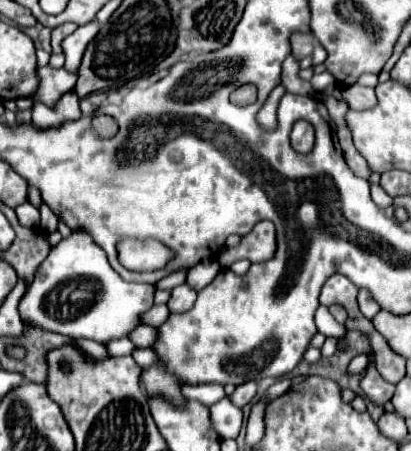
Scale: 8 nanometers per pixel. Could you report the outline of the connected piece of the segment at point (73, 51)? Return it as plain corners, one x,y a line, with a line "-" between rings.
91,21
83,27
79,27
75,33
71,33
69,37
63,39
61,47
63,47
63,53
65,53
65,69
77,73
79,69
79,63
81,63
81,57
85,53
85,47
89,45
89,41
93,39
93,35
99,31
99,23
97,21

